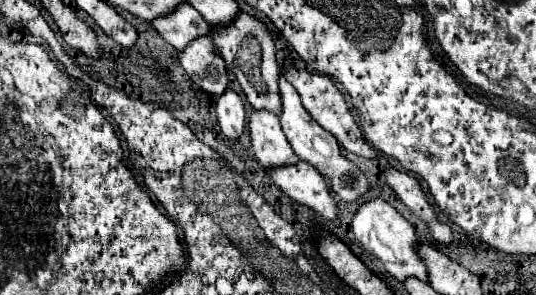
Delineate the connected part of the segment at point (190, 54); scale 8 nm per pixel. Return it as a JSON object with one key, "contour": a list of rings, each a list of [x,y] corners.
{"contour":[[[210,37],[194,39],[194,43],[180,53],[180,63],[190,79],[214,97],[220,97],[230,87],[226,63],[214,49],[214,41]]]}

